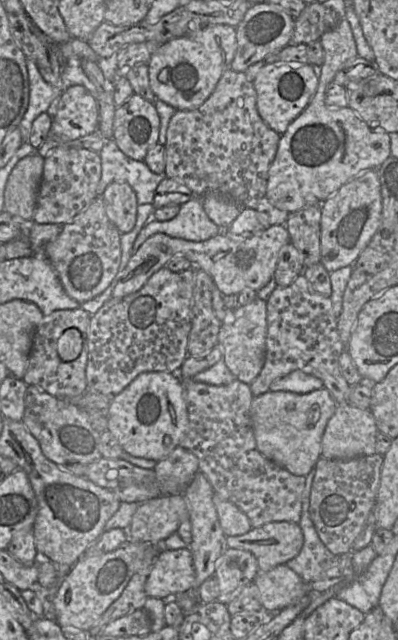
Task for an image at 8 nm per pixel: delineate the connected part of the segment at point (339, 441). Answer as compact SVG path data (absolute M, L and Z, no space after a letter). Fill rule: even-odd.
M338 405L322 437L321 457L349 459L376 454L378 431L370 409Z

